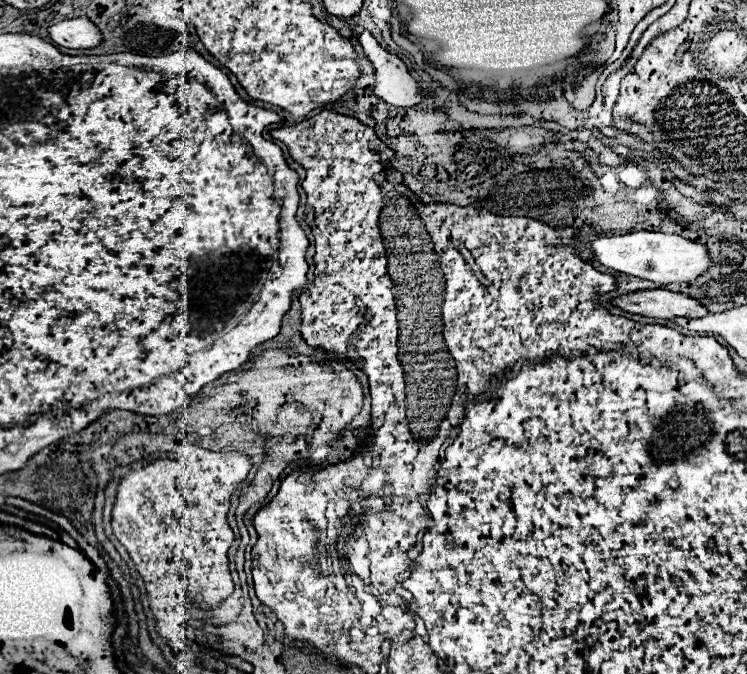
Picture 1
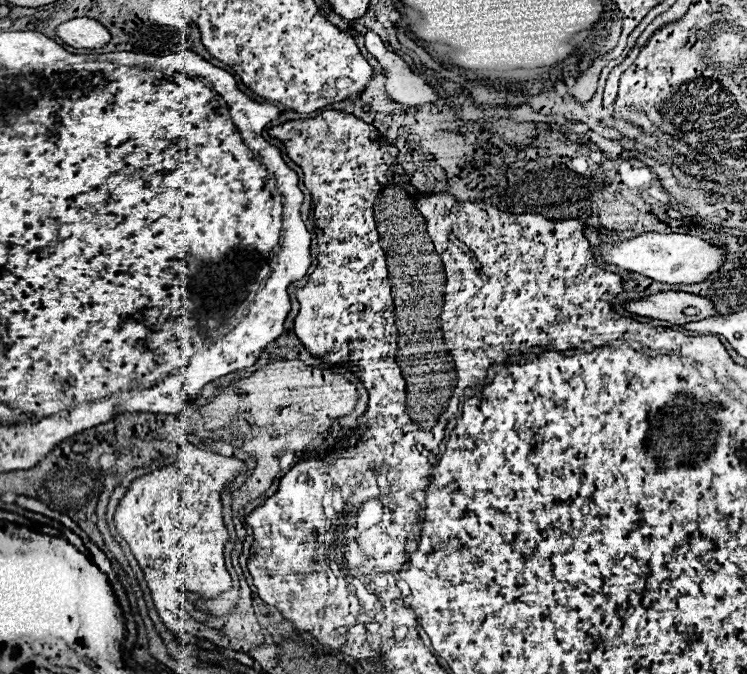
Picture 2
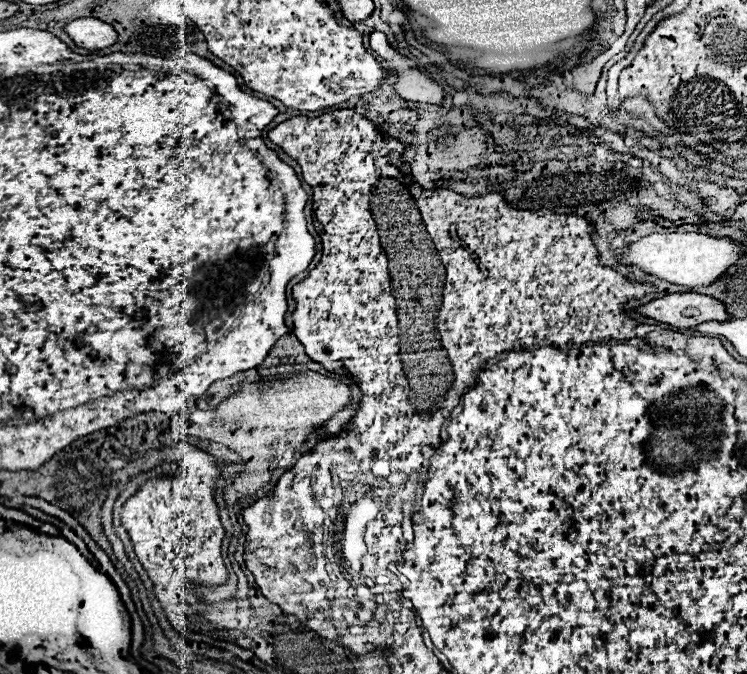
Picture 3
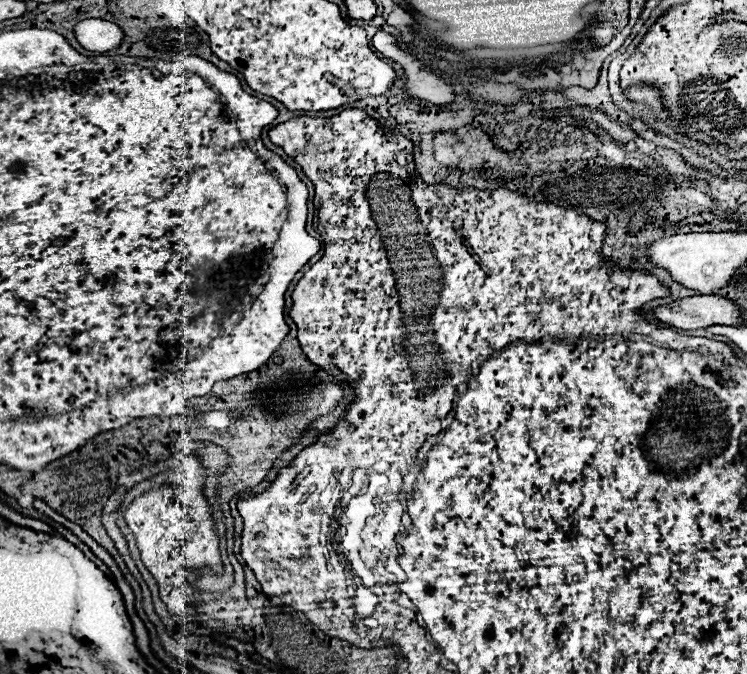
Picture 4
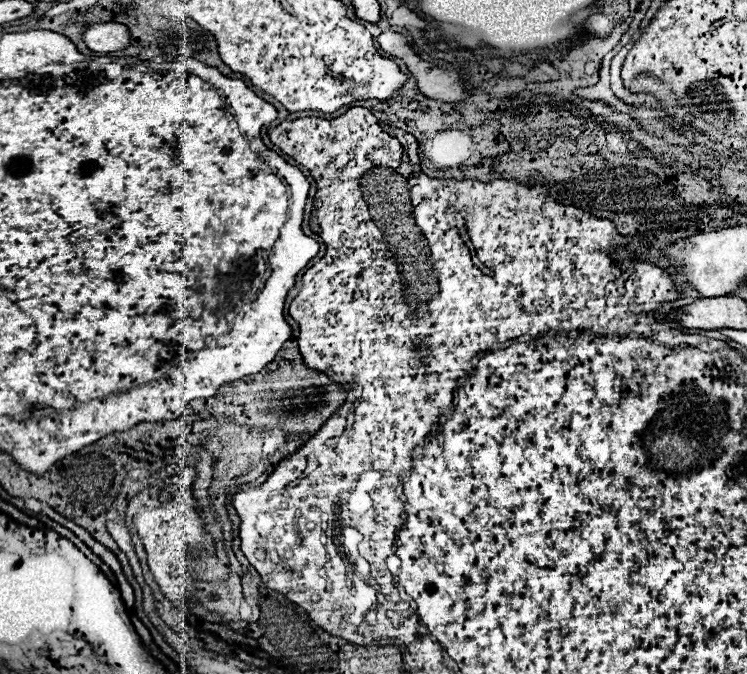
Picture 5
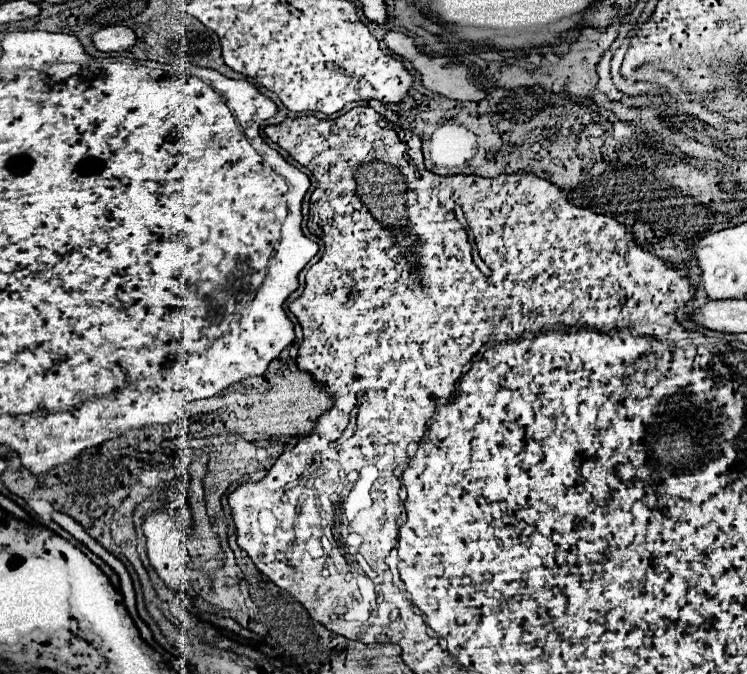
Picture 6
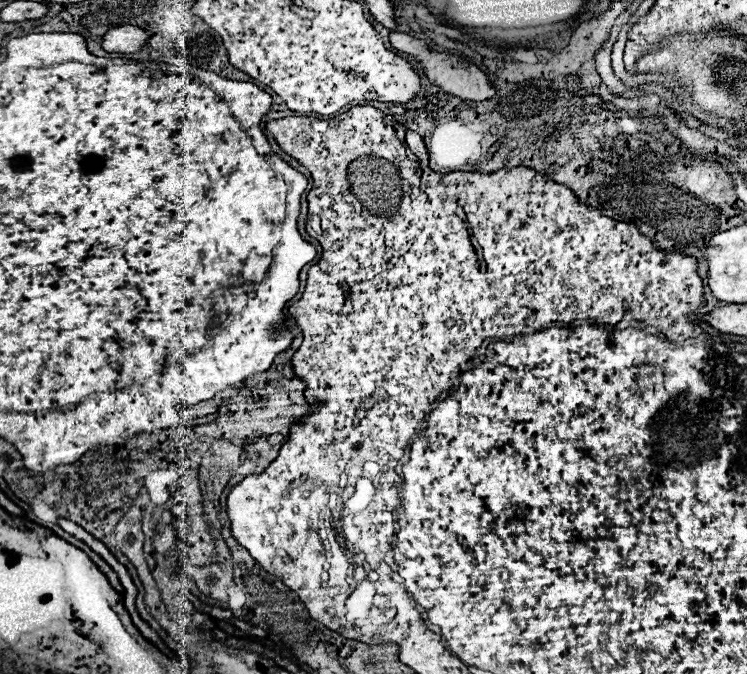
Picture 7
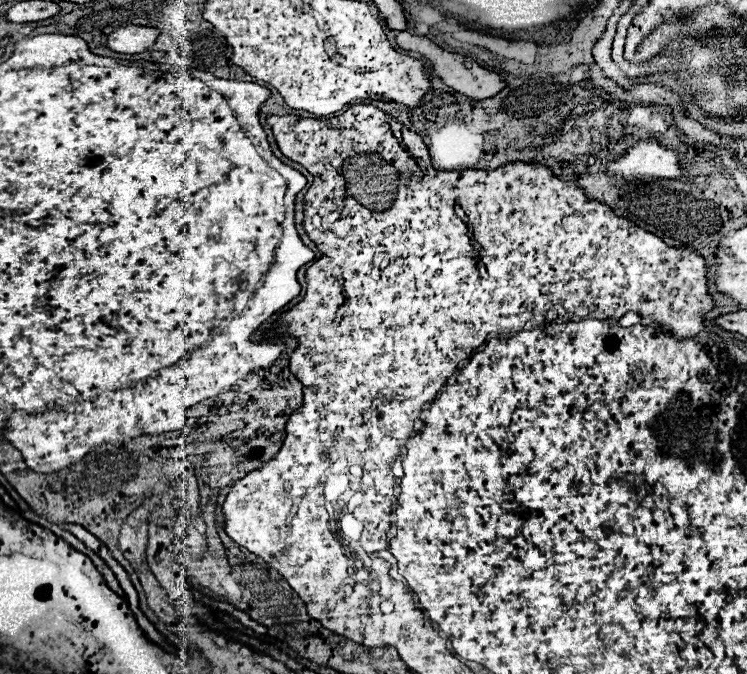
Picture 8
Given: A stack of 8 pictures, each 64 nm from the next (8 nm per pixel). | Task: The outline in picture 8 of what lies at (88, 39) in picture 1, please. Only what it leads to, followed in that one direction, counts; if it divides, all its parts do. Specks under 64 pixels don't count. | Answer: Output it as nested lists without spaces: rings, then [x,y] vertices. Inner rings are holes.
[[[124,26],[114,30],[106,44],[110,50],[120,52],[120,54],[138,54],[148,50],[156,38],[158,38],[160,30],[156,28],[146,28],[146,26]]]

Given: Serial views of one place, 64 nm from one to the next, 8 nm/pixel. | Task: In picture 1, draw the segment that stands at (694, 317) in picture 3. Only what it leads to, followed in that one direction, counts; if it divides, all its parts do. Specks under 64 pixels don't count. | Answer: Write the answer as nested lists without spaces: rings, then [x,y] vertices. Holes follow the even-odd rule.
[[[642,290],[624,294],[610,300],[612,306],[622,308],[624,312],[652,316],[652,318],[672,318],[672,316],[704,316],[706,308],[698,300],[670,292],[670,290]]]

